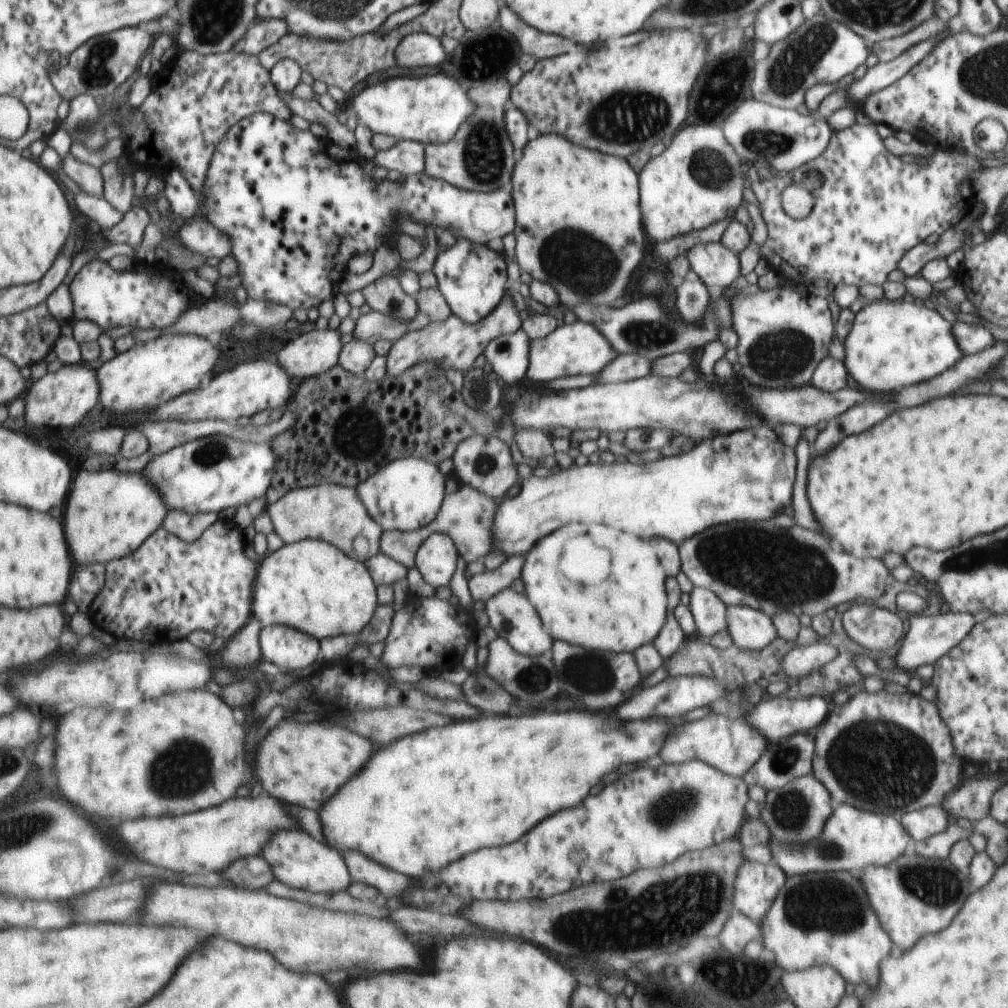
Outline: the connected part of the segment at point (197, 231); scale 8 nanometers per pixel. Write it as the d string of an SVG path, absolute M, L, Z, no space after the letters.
M203 216L194 218L191 224L185 224L180 228L181 242L193 252L201 254L205 258L225 258L231 255L231 240L227 232L215 228L209 220Z

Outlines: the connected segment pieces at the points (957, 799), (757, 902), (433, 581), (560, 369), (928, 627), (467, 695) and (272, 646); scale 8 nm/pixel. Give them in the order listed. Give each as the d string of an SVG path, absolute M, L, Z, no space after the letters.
M979 775L964 781L959 790L955 790L952 796L939 805L950 818L978 821L988 815L991 797L1000 785L1000 779L996 775Z
M743 860L735 874L731 908L759 923L783 884L785 874L774 863Z
M431 532L415 552L414 566L429 586L439 588L449 584L457 566L453 543L446 534Z
M579 321L563 323L553 328L545 338L529 338L529 366L525 378L531 380L533 385L539 385L566 376L599 374L601 368L615 356L618 356L617 352L591 324Z
M961 612L961 614L935 614L935 615L912 615L909 618L909 628L903 636L895 656L894 663L897 669L905 670L913 674L915 668L923 664L933 664L941 655L953 648L964 636L967 636L970 628L975 624L972 614Z
M481 672L466 678L459 686L463 690L463 702L485 710L487 714L507 714L515 702L506 690L491 682L491 678L483 676Z
M285 625L266 626L259 636L263 659L281 668L297 670L315 664L322 653L318 638Z

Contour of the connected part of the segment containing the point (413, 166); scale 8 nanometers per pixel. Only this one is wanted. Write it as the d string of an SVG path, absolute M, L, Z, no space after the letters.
M400 140L385 150L379 150L371 159L375 167L393 170L399 174L419 174L424 170L423 144L417 141Z

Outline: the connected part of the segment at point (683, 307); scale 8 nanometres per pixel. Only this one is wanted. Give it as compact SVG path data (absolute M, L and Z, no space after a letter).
M690 274L675 282L675 308L684 322L701 322L712 297L699 278Z

